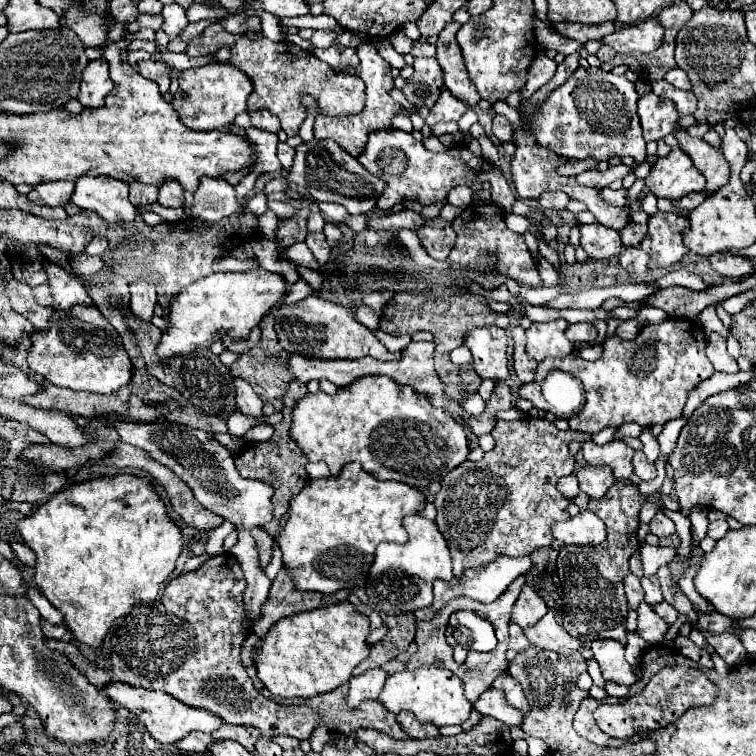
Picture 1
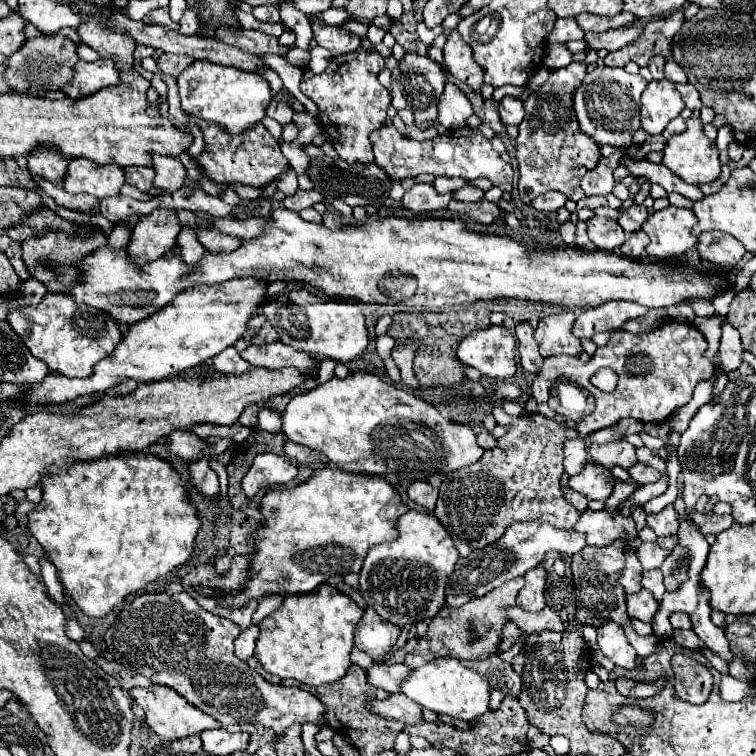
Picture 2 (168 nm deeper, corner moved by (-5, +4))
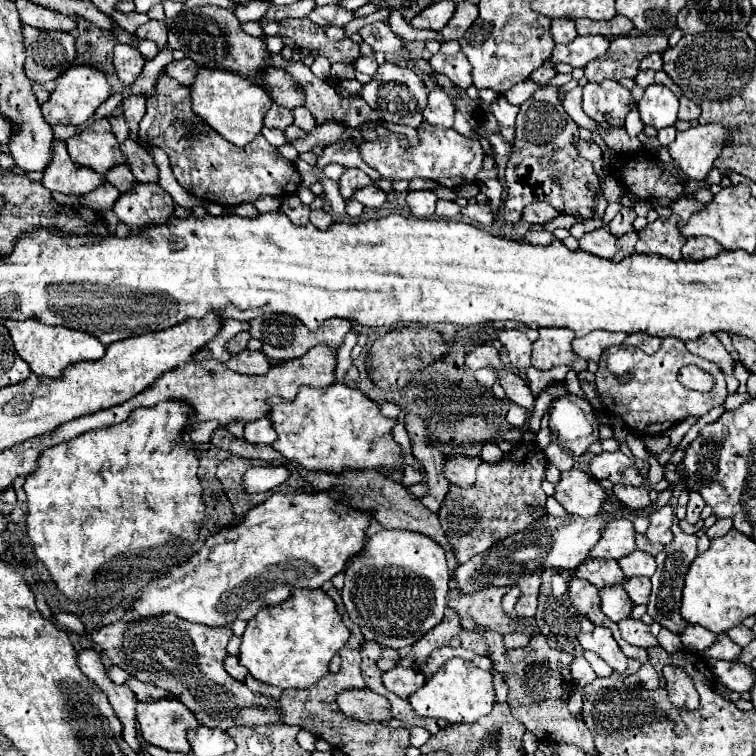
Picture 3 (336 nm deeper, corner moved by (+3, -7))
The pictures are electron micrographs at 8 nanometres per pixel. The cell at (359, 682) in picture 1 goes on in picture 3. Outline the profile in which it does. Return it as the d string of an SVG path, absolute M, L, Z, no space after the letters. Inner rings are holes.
M394 667L382 675L384 687L400 697L408 697L412 691L420 689L424 685L424 681L426 681L426 677L420 671L404 669L404 667Z

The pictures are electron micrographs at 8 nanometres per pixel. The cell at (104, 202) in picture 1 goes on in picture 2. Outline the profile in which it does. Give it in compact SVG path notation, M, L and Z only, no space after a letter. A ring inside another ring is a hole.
M70 160L62 188L72 194L92 194L98 198L116 196L124 184L124 170L118 164L92 164L92 160Z

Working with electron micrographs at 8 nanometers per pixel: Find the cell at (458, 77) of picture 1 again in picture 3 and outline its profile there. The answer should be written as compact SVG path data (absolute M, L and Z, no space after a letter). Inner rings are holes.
M436 53L430 57L430 67L438 73L444 73L450 77L450 81L460 89L466 91L472 85L470 79L470 63L468 59L464 59L464 53L456 53L456 55L442 55Z

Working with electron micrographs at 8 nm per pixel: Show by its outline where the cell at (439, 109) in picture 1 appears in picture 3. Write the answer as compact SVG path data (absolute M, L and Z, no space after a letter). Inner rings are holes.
M432 91L428 95L428 105L424 109L424 119L430 125L442 125L442 127L452 127L454 125L454 105L452 99L444 91Z

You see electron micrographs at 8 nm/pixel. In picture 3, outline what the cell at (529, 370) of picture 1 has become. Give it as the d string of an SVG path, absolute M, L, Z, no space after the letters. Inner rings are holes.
M506 329L500 331L498 339L504 345L510 363L524 373L524 369L530 367L530 353L532 353L532 343L526 337L526 333L518 329Z

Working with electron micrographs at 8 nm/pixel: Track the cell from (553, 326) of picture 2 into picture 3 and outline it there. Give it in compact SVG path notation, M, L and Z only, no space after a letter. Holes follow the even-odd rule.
M538 329L538 333L538 341L532 343L532 367L552 369L566 365L576 373L586 369L586 361L572 351L574 333L570 329Z

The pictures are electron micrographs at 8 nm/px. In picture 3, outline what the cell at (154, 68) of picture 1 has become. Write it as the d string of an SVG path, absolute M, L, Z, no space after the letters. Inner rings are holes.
M182 59L182 61L172 61L162 69L164 75L170 79L176 79L180 85L192 85L192 79L196 77L198 65L192 59Z

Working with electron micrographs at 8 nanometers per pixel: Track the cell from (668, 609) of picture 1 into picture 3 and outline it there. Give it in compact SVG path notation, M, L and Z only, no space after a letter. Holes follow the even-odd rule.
M688 623L688 625L684 627L684 631L680 633L680 641L682 641L684 649L702 655L704 649L710 647L710 645L716 641L716 633L704 629L704 627L700 627L700 625Z

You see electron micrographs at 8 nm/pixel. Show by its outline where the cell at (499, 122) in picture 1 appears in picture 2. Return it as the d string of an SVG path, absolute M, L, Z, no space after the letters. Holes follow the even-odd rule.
M504 96L500 100L500 106L498 106L498 112L500 112L500 118L506 126L512 126L512 124L520 124L522 118L524 118L524 106L522 106L522 100L518 98L512 98L512 96Z

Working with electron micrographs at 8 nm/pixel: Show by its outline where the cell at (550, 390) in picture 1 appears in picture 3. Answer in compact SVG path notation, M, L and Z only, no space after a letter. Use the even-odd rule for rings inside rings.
M574 395L554 399L550 411L550 429L556 441L574 455L586 453L588 445L598 439L598 421L590 403Z

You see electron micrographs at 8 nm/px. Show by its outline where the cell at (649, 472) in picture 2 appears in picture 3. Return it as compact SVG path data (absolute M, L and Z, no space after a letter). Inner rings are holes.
M614 485L612 491L614 491L614 495L618 497L620 503L624 503L626 507L636 509L636 511L640 511L640 509L644 509L644 507L648 507L652 503L650 501L650 493L648 493L648 489L644 485L640 485L640 487L634 487L634 485Z

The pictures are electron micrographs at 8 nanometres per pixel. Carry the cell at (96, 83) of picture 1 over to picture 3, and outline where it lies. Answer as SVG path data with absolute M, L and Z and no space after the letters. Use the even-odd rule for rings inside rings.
M72 65L68 71L60 75L56 89L50 93L50 99L42 105L42 115L44 121L50 125L82 125L96 113L96 109L108 97L110 97L110 85L100 69L88 65Z

